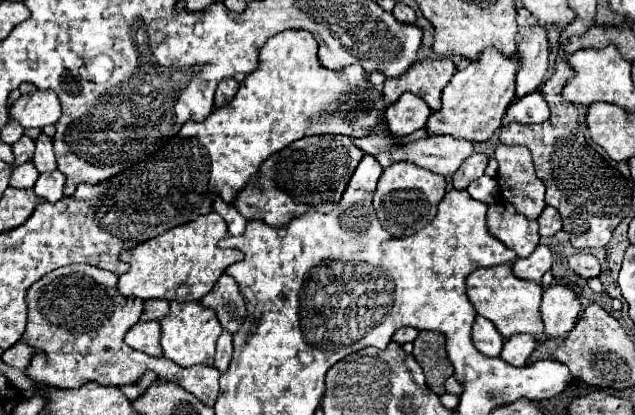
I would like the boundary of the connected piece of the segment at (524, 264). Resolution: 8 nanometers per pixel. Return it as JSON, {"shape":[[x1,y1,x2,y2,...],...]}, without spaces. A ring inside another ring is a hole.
{"shape":[[537,246,535,252,527,258,517,258,513,264,515,276,523,280,541,282,541,276,551,268,551,250,547,246]]}

